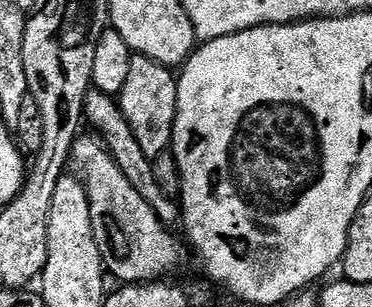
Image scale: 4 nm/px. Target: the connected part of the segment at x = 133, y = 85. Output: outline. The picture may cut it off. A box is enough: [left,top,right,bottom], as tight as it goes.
[117,55,179,160]

